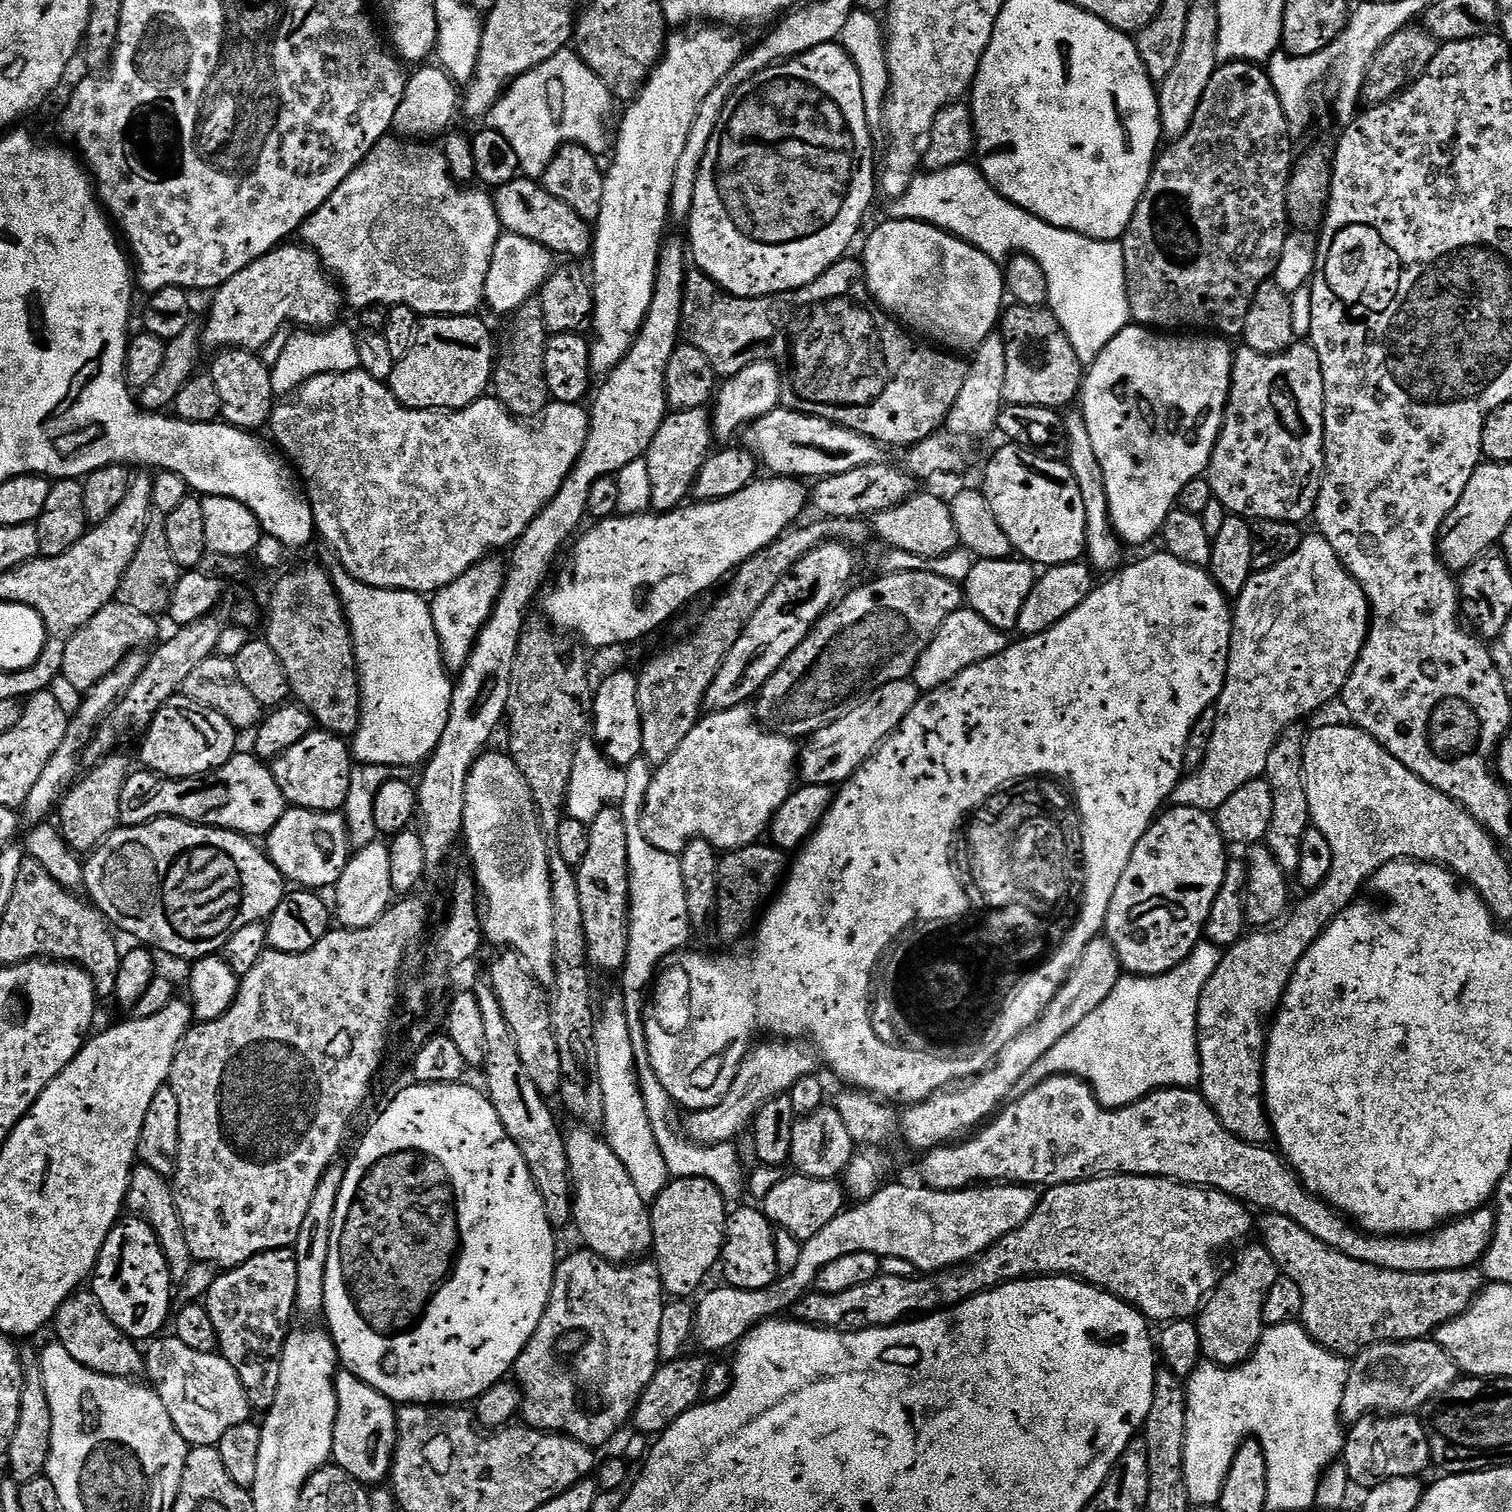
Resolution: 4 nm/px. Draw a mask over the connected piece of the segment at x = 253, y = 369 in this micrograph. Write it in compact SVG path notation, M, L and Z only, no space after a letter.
M225 348L215 353L216 358L210 369L214 385L218 386L222 400L222 420L234 428L260 430L272 418L272 410L278 403L278 397L271 385L272 369L264 364L260 354L247 352L245 348Z

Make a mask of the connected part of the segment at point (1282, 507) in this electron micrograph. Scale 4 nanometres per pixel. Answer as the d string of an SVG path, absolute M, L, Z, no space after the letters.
M1296 342L1282 354L1267 356L1258 350L1247 346L1235 349L1232 358L1232 385L1228 395L1228 405L1224 411L1224 425L1220 431L1218 442L1214 446L1214 454L1208 463L1206 481L1211 495L1231 515L1243 516L1249 522L1257 520L1277 520L1300 524L1304 519L1311 517L1316 511L1316 499L1320 493L1320 485L1324 483L1324 383L1322 382L1322 366L1318 362L1318 354L1311 343Z

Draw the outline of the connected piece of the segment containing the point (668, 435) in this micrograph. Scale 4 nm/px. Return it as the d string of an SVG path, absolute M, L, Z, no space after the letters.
M708 408L686 410L685 412L669 411L668 417L662 422L662 426L658 426L658 434L654 434L646 457L650 470L650 490L652 491L651 511L659 514L661 512L673 512L675 508L681 507L691 497L692 487L698 478L698 472L702 470L706 458L712 455L713 451L714 433Z

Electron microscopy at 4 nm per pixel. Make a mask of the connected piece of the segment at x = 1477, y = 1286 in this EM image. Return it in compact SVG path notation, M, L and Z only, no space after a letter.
M1270 1212L1261 1215L1261 1217L1261 1220L1260 1217L1258 1220L1258 1232L1260 1228L1260 1236L1264 1239L1261 1240L1263 1247L1267 1248L1268 1253L1272 1255L1276 1267L1280 1269L1281 1273L1294 1278L1294 1282L1298 1282L1298 1287L1302 1289L1302 1314L1300 1315L1299 1323L1307 1330L1308 1335L1316 1343L1320 1344L1323 1348L1327 1348L1328 1351L1336 1353L1337 1356L1355 1358L1375 1344L1405 1344L1408 1340L1422 1340L1431 1337L1443 1324L1458 1319L1475 1302L1476 1297L1486 1287L1486 1277L1479 1267L1467 1268L1466 1270L1446 1270L1445 1272L1435 1272L1434 1274L1406 1274L1405 1272L1386 1270L1378 1266L1370 1266L1366 1262L1358 1262L1354 1258L1346 1258L1346 1254L1326 1246L1318 1238L1314 1238L1314 1234L1302 1230L1302 1226L1298 1226L1298 1222L1294 1222L1282 1214Z

